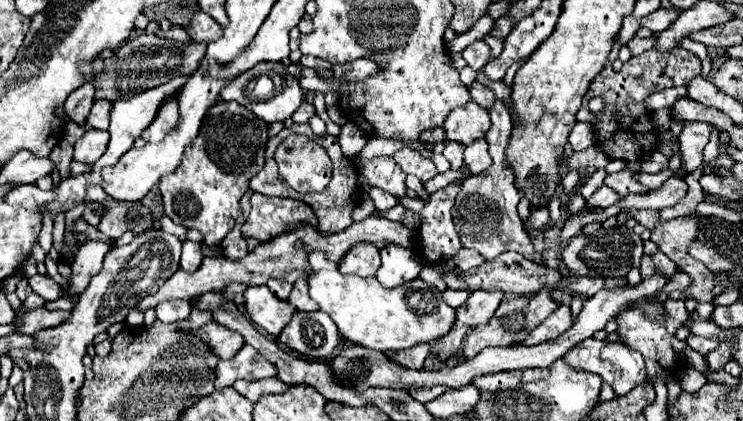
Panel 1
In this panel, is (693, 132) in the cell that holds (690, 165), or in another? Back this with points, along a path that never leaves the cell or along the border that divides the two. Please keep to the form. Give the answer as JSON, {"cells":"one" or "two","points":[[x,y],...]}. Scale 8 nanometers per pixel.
{"cells":"one","points":[[691,148]]}

